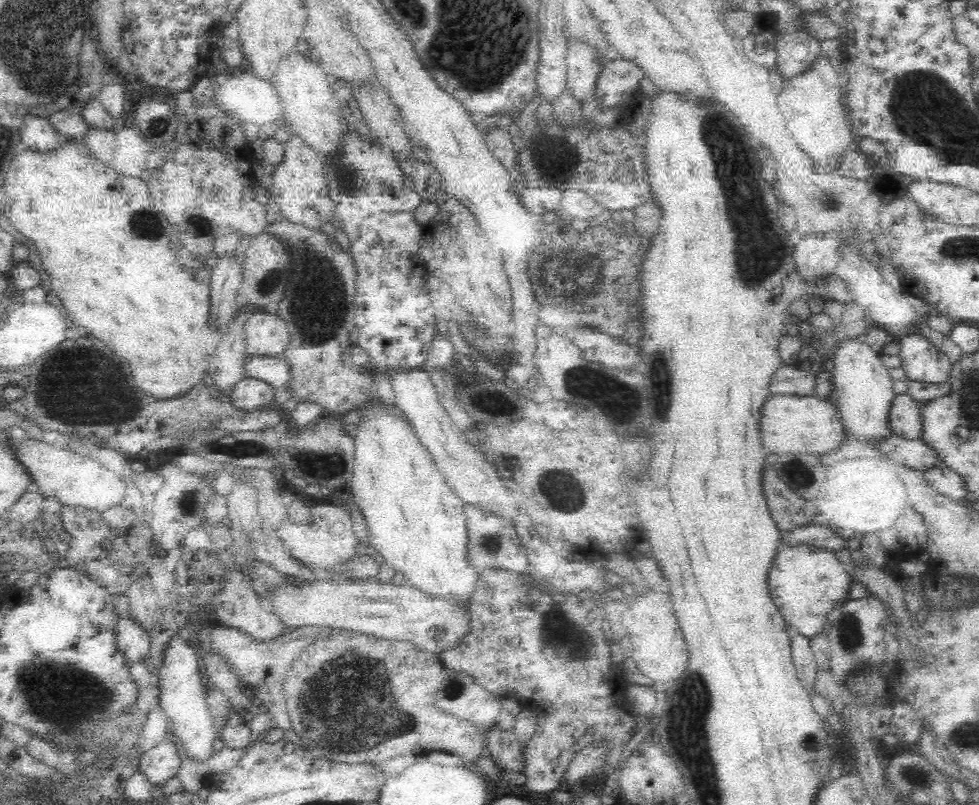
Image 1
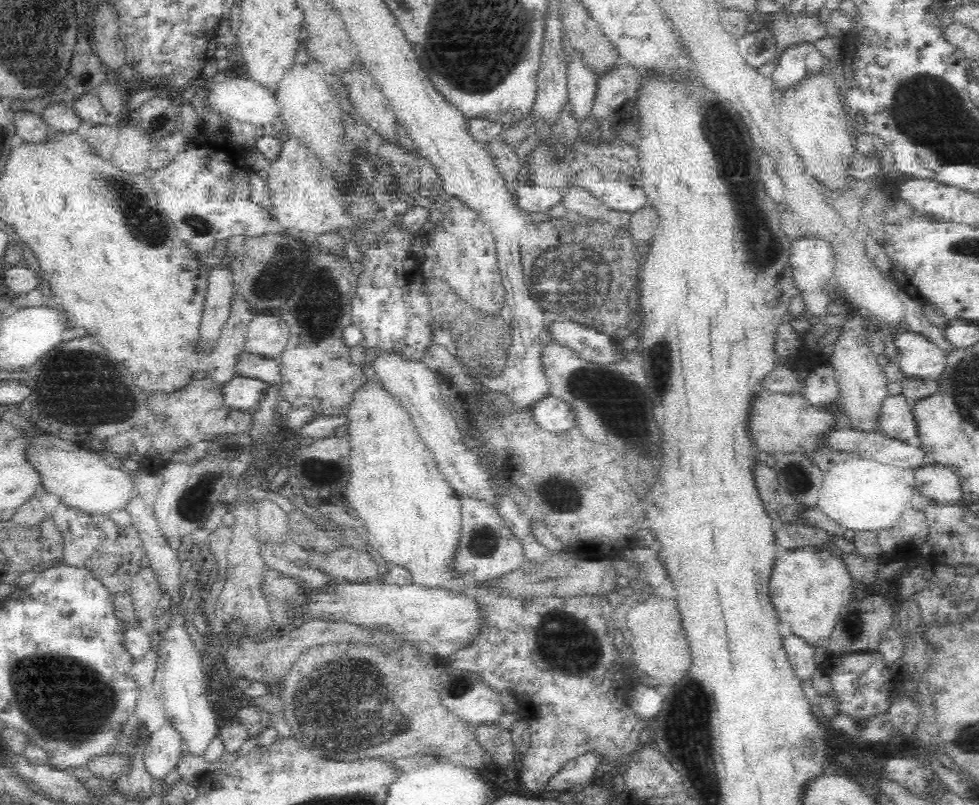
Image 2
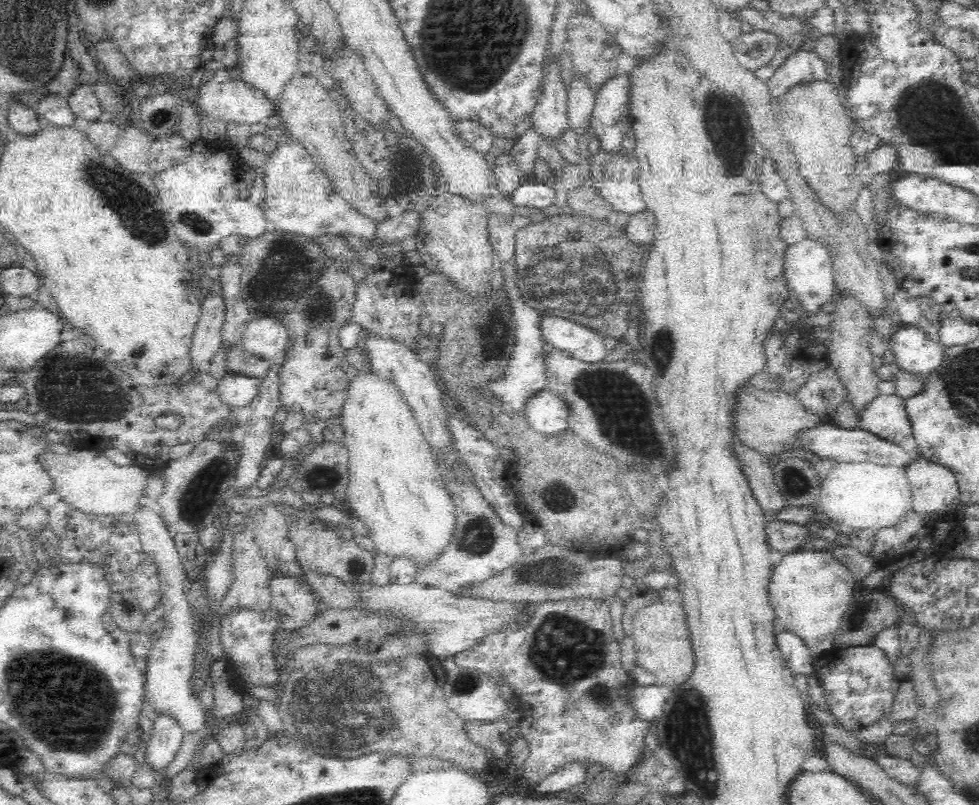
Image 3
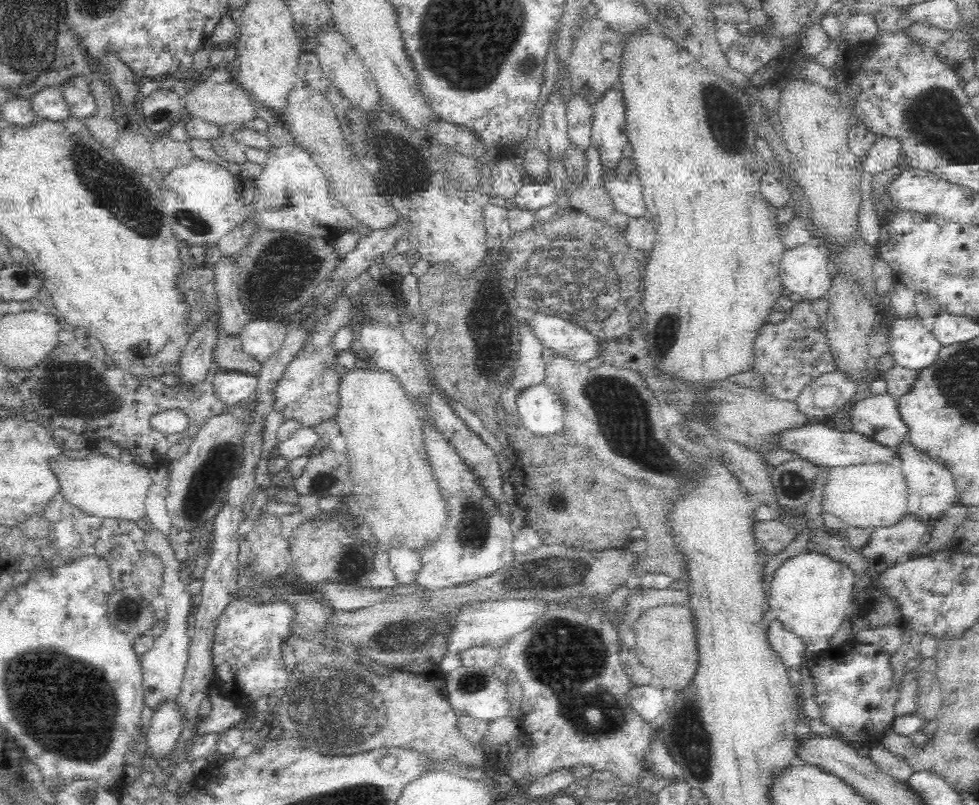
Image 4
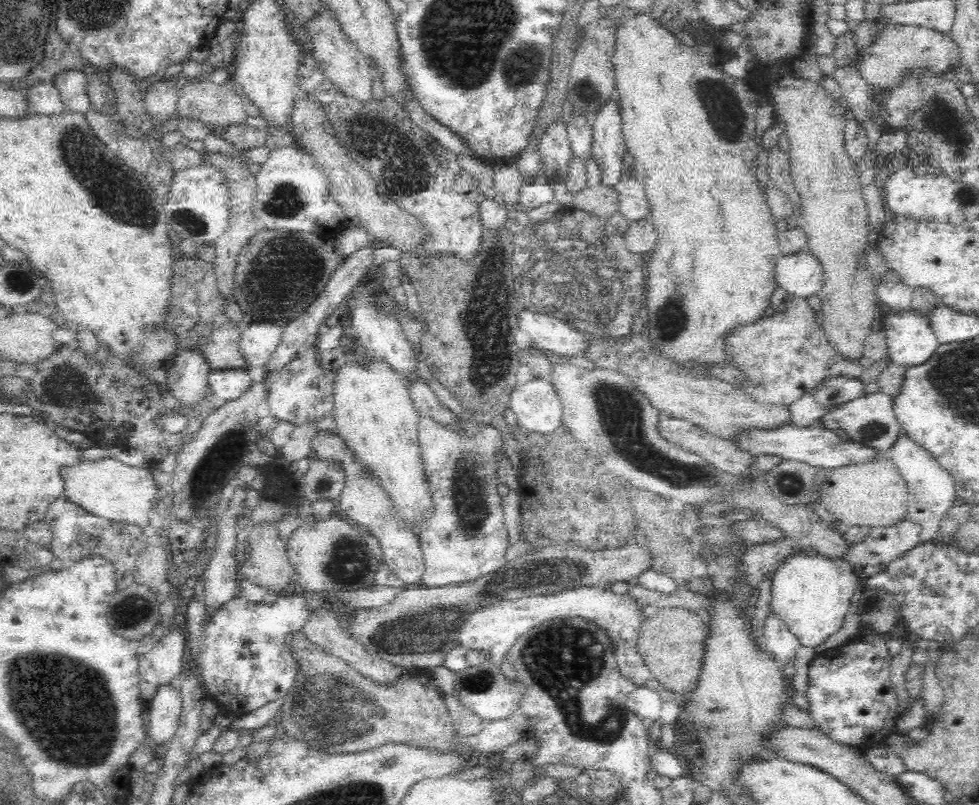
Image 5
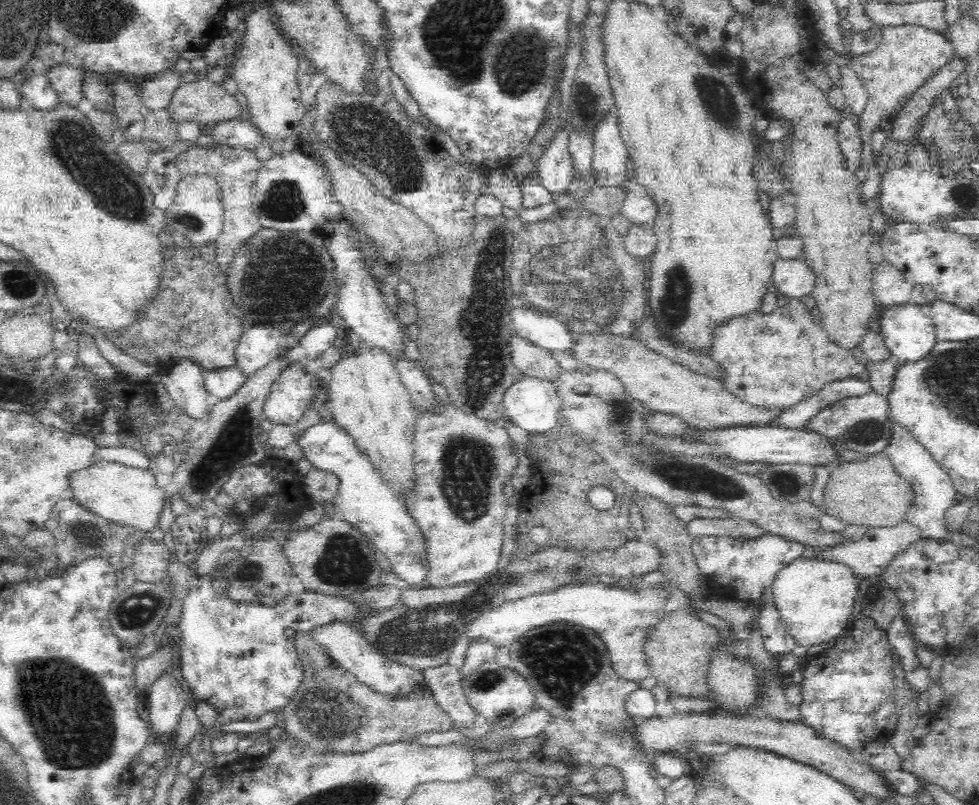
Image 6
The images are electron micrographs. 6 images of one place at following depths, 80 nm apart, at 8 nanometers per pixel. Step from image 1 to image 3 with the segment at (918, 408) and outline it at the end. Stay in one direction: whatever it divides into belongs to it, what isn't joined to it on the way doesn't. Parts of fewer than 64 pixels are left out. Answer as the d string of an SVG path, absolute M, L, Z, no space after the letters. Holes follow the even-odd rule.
M887 390L860 416L856 427L901 445L913 438L905 399Z

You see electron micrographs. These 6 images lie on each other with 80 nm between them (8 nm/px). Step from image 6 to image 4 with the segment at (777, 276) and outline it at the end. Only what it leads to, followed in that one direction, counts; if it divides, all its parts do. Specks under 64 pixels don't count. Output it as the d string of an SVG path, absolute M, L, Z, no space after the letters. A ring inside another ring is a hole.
M810 241L785 249L779 275L793 298L814 304L832 288L833 270L824 248Z

